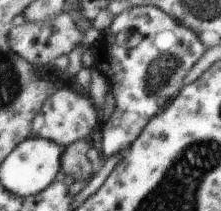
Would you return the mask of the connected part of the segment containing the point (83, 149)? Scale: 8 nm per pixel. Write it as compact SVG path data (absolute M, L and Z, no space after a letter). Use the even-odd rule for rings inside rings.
M81 139L71 143L69 147L65 146L65 151L61 155L61 171L69 175L75 181L85 181L93 179L95 175L96 163L91 163L87 158L87 150L90 148L90 140Z

